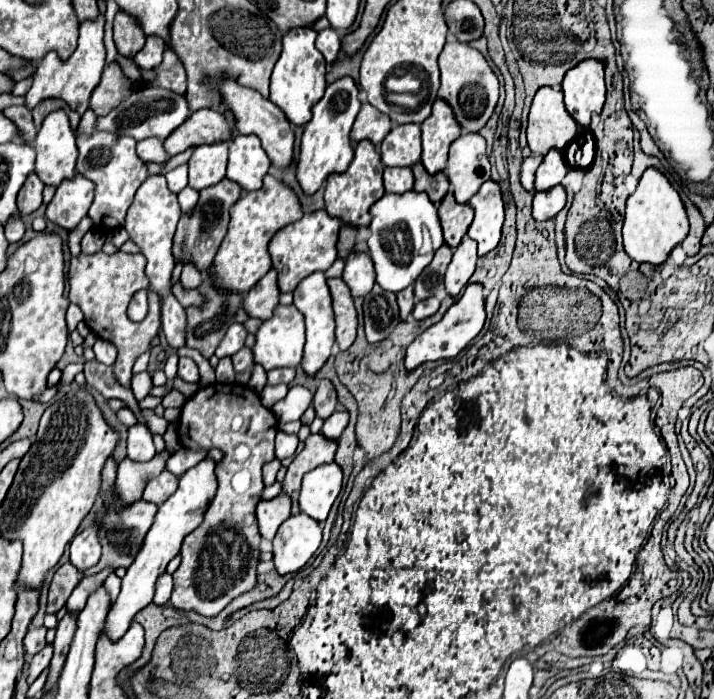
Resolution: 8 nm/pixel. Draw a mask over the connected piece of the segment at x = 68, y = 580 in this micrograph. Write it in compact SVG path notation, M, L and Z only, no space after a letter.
M65 563L57 569L51 587L49 587L49 603L47 603L47 613L59 613L63 609L63 605L67 603L71 591L79 585L81 577L79 571L71 565Z

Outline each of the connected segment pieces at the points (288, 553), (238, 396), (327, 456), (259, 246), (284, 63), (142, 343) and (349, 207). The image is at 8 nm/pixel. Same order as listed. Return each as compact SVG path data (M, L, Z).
M305 513L289 517L273 541L273 561L279 575L297 573L317 551L323 525Z
M213 383L199 389L181 411L179 441L187 449L221 449L223 461L215 467L217 495L209 503L203 523L189 533L189 539L181 547L181 565L173 573L175 589L171 603L181 611L197 611L205 617L219 615L225 605L245 591L251 591L257 583L257 559L259 559L259 529L255 519L255 507L263 491L261 467L275 459L277 417L271 409L263 407L259 395L247 385L239 383Z
M319 433L309 435L307 441L305 441L305 449L293 459L293 463L287 469L287 475L285 475L283 483L281 483L283 493L293 497L293 493L299 491L299 487L301 487L303 475L313 471L319 465L331 463L333 457L335 457L335 449L337 449L335 441L323 439L323 435L319 435Z
M271 175L263 179L263 187L259 191L243 193L241 199L231 207L231 223L229 223L227 235L209 271L211 279L217 283L217 289L219 291L231 289L241 293L249 291L271 269L271 257L267 251L271 237L279 229L283 229L293 221L299 221L301 217L303 217L303 211L295 193L281 181L273 179Z
M309 27L291 29L283 37L283 51L271 75L271 103L275 103L293 125L305 125L311 119L311 107L323 97L325 91L325 59L315 49L317 33Z
M97 251L93 255L85 255L81 253L79 257L71 257L69 261L69 299L71 303L79 305L79 309L83 311L83 321L85 325L99 337L105 341L111 341L119 355L117 361L113 365L113 371L119 379L121 385L129 387L131 383L131 367L135 363L135 359L149 351L149 343L151 339L157 335L159 331L159 297L157 293L149 291L149 313L145 317L145 321L141 323L133 323L127 317L127 305L131 301L131 297L149 287L149 279L145 275L145 257L139 255L129 255L129 253L113 253L113 255L105 255L103 251Z
M371 141L357 143L357 155L353 157L353 163L349 165L349 169L341 175L331 175L327 179L325 211L331 217L341 219L345 225L351 225L351 227L357 227L357 229L369 227L369 223L371 223L369 207L385 195L381 175L383 175L383 165L381 165L381 157L379 157L375 145Z

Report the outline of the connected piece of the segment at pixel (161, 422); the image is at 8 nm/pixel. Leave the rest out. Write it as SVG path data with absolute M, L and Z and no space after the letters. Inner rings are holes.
M149 409L149 411L141 411L141 413L143 413L143 417L147 419L149 429L153 431L153 435L163 435L163 433L167 431L167 421L165 421L163 417L157 417L151 409Z

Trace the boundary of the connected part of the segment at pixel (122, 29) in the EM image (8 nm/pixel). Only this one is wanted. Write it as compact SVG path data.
M119 11L113 21L113 41L119 55L133 59L137 51L141 51L141 47L145 45L145 35L127 13Z

